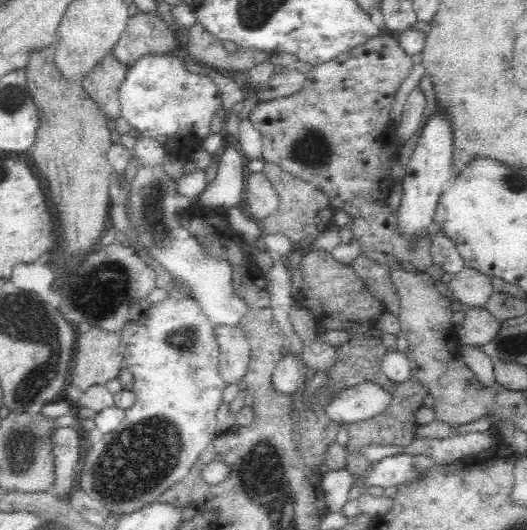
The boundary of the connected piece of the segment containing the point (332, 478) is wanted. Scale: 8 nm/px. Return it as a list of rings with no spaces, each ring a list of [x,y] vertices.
[[[343,468],[340,470],[328,469],[321,474],[321,485],[325,492],[328,512],[338,512],[352,495],[351,485],[354,477]]]

